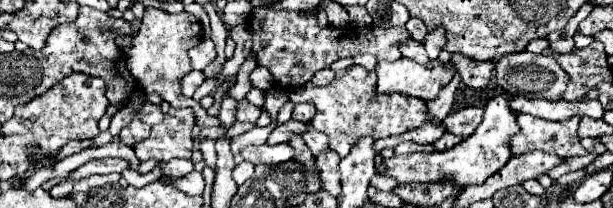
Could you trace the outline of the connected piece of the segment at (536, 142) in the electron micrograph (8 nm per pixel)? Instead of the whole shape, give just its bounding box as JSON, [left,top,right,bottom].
[512,113,586,157]

